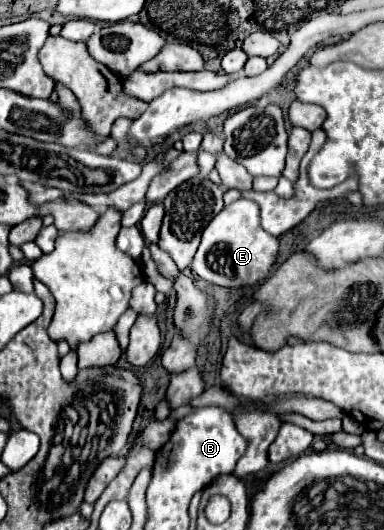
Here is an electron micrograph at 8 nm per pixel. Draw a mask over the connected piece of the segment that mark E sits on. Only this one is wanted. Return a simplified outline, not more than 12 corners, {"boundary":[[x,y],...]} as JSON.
{"boundary":[[238,199],[204,229],[192,271],[214,285],[264,281],[278,239]]}

